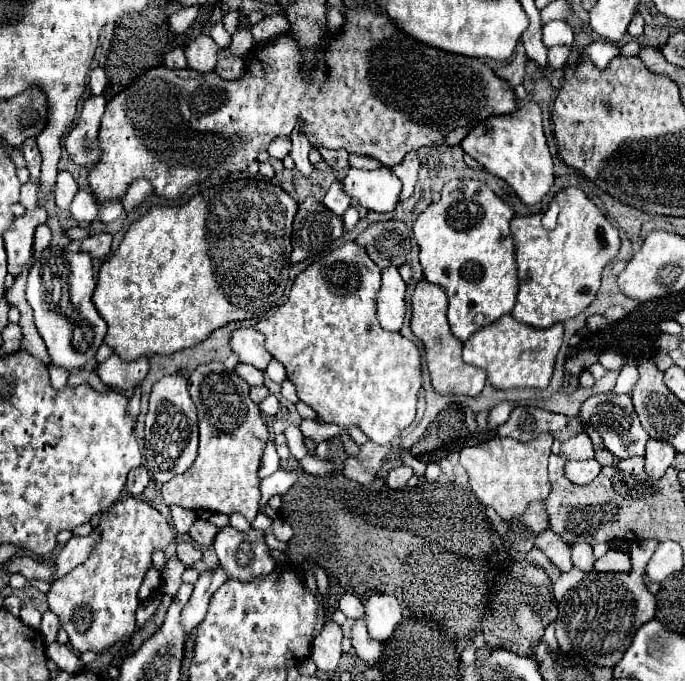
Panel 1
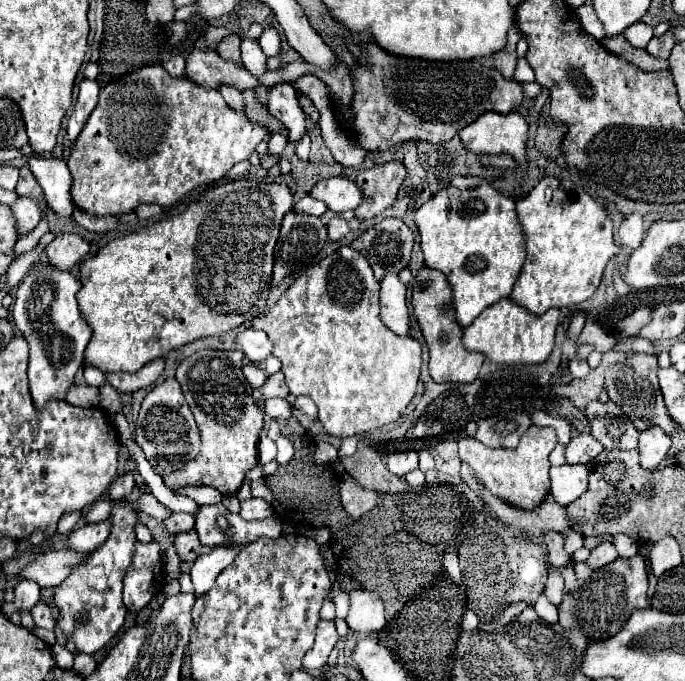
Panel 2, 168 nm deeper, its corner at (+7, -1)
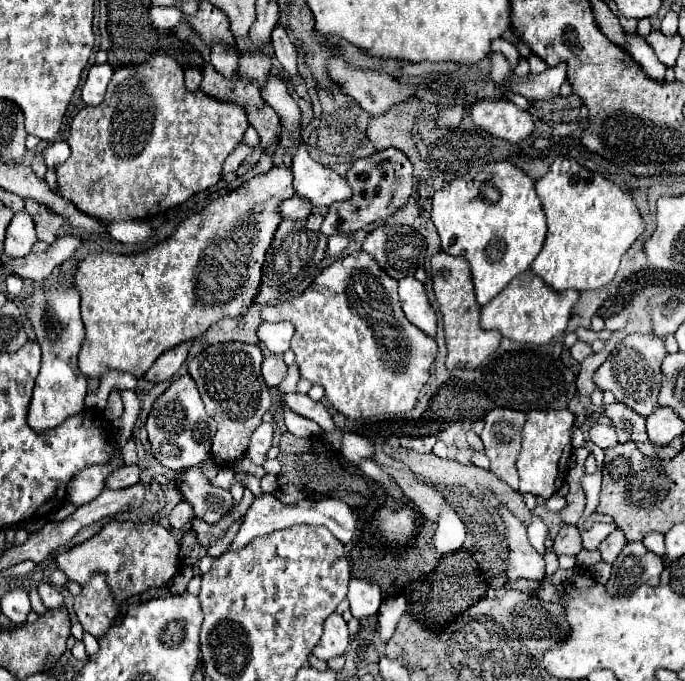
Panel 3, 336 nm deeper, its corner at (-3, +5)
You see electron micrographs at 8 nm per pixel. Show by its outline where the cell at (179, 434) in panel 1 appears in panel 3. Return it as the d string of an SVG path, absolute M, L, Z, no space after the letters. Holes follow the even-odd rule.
M186 374L180 376L152 406L152 412L148 414L146 422L148 440L152 446L154 458L170 468L170 470L184 470L190 466L198 466L198 462L204 462L210 454L210 444L216 434L216 422L214 418L206 416L202 398L198 394L196 382Z

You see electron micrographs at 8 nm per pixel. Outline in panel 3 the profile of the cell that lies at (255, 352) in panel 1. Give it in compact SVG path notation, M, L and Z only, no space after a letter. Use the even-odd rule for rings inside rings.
M262 322L262 326L258 328L260 342L264 342L272 354L284 354L290 348L292 336L294 326L290 322Z

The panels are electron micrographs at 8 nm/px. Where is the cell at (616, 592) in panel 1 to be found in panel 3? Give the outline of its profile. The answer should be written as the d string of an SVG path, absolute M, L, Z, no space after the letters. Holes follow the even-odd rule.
M628 542L612 564L608 588L614 594L630 594L642 584L656 586L662 568L662 558L658 554L650 552L642 542Z

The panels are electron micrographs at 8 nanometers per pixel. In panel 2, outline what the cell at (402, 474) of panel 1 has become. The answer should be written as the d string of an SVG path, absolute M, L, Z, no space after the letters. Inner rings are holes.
M394 452L386 460L388 470L396 476L404 476L410 470L418 468L418 452Z

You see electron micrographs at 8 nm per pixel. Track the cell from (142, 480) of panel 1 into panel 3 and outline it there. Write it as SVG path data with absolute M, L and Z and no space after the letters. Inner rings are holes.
M120 466L118 470L114 470L112 474L106 476L104 488L112 488L112 490L128 488L128 486L134 486L138 480L140 480L138 466Z

